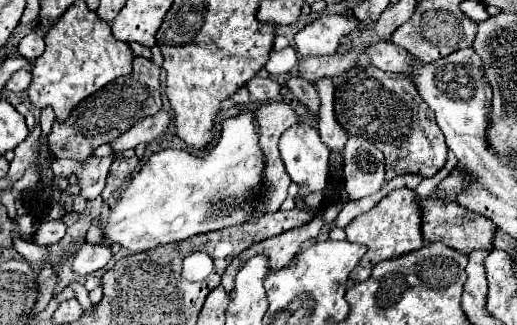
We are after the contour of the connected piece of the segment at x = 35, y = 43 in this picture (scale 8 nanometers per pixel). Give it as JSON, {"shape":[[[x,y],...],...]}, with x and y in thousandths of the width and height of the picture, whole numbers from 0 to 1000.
{"shape":[[[56,102],[52,114],[41,120],[37,132],[37,169],[44,169],[48,182],[72,182],[83,157],[87,157],[87,126],[83,126],[83,102]]]}

